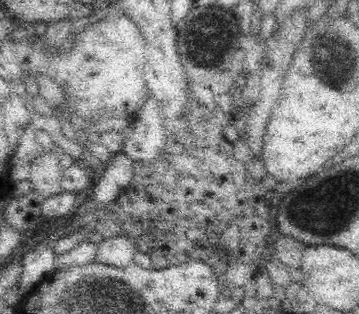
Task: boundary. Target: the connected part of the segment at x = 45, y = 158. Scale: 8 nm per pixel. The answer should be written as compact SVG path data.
M53 150L40 151L31 165L28 180L33 183L33 189L45 197L61 193L63 179L59 156Z

